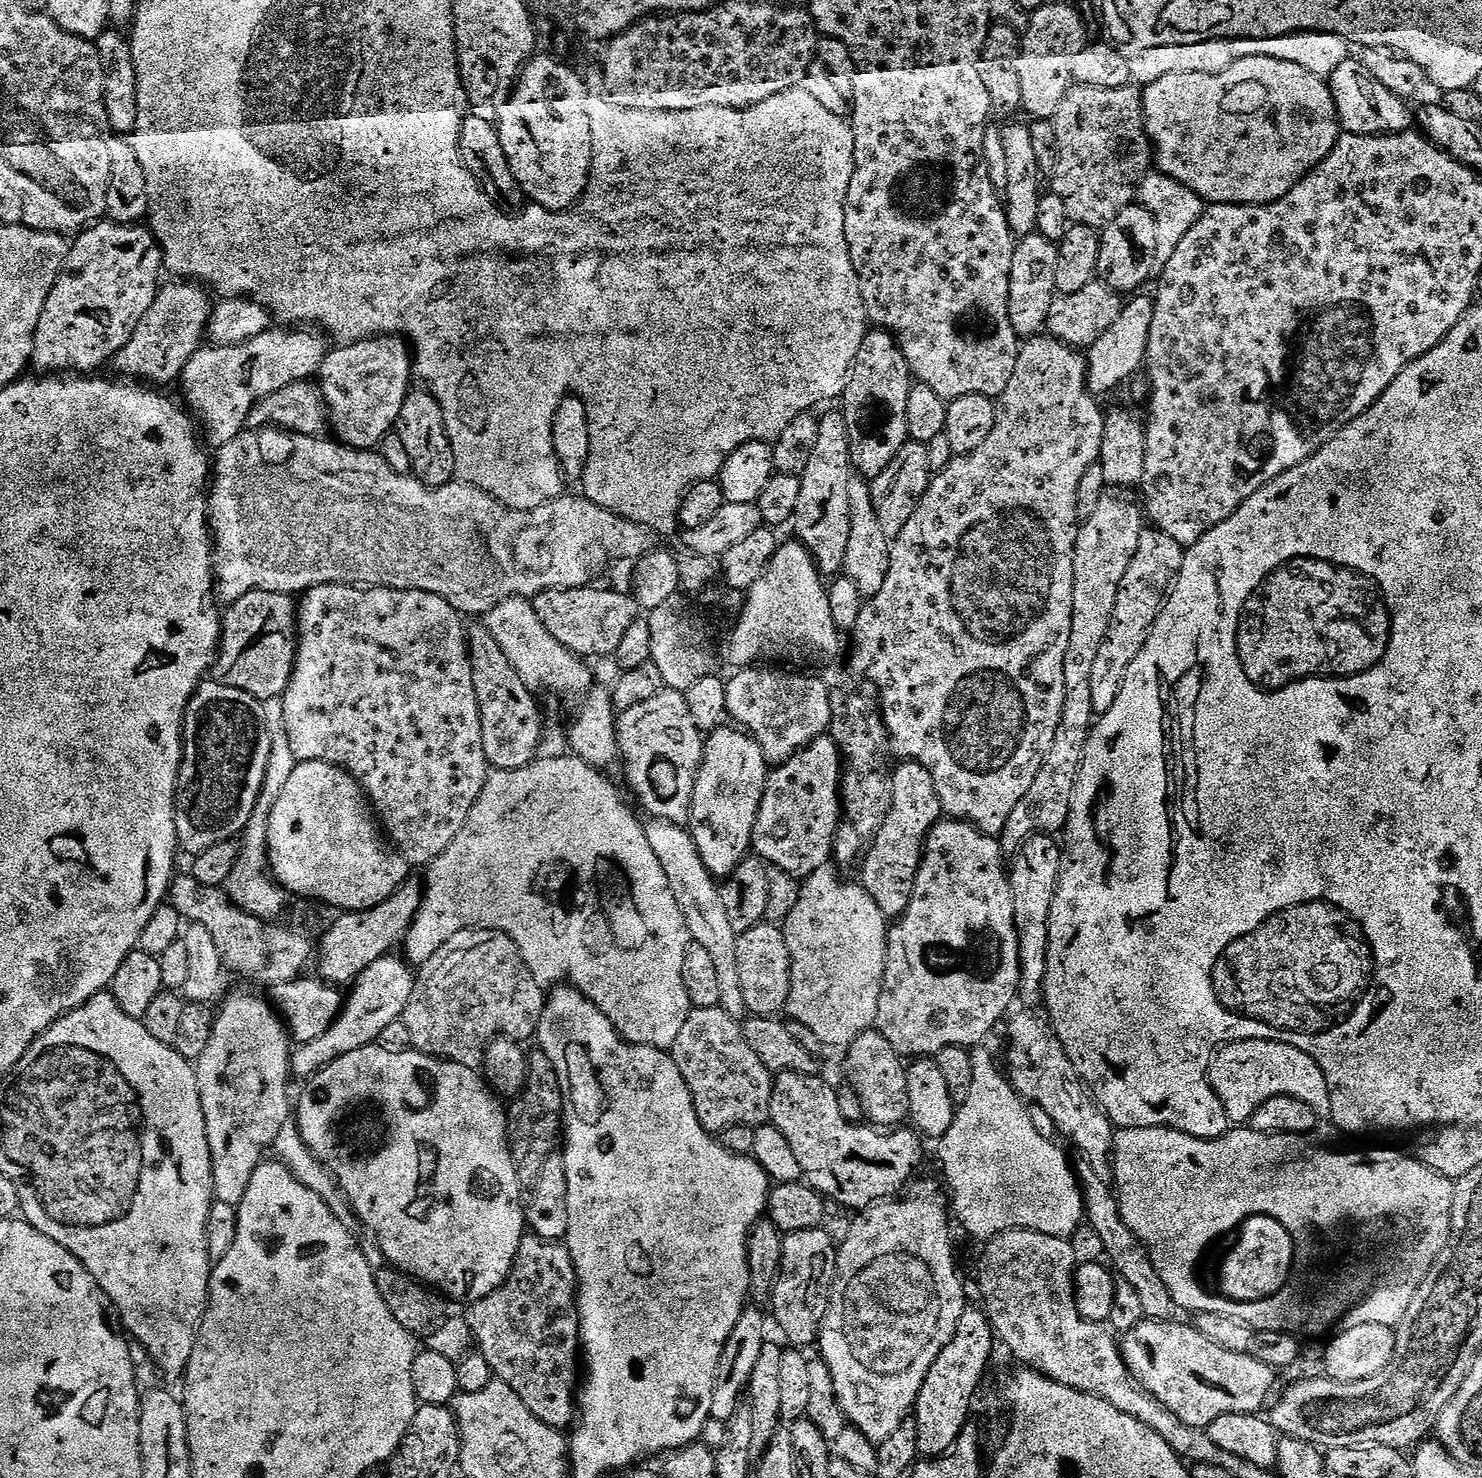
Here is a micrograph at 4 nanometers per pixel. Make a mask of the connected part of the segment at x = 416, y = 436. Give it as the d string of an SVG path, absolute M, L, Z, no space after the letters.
M405 387L396 411L394 438L402 442L402 450L406 450L411 479L427 486L443 486L449 483L452 474L450 446L444 433L444 423L440 420L436 399L423 387L420 388Z

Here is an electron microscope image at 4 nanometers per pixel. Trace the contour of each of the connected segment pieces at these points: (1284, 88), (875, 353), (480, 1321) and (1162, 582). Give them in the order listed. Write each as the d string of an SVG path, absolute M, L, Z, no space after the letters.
M1261 58L1261 60L1245 59L1226 78L1207 80L1206 78L1182 78L1166 82L1161 88L1151 93L1148 102L1146 119L1147 142L1150 145L1154 168L1159 175L1178 185L1181 191L1193 197L1208 210L1234 210L1235 212L1265 212L1284 204L1298 190L1302 190L1315 176L1331 163L1342 135L1340 123L1336 118L1334 96L1325 85L1310 78L1304 70L1296 66L1283 64L1277 60Z
M883 326L869 327L854 354L848 385L842 393L842 420L848 426L852 459L861 473L880 472L891 460L897 459L900 445L905 443L902 402L909 387L908 367L896 337Z
M531 1234L525 1235L524 1240L520 1243L520 1250L516 1255L516 1262L512 1265L512 1273L508 1276L507 1282L494 1294L490 1294L479 1300L477 1304L471 1305L467 1311L466 1319L472 1331L475 1347L478 1349L479 1355L486 1358L493 1377L501 1380L506 1386L510 1386L510 1390L514 1390L514 1394L518 1394L518 1398L522 1398L522 1406L526 1406L526 1410L530 1410L530 1414L534 1414L534 1418L538 1418L538 1422L546 1422L546 1426L557 1430L565 1430L564 1428L568 1427L571 1429L578 1420L578 1381L582 1376L582 1345L580 1343L580 1305L578 1303L576 1267L567 1247L560 1242L543 1240Z
M1148 530L1140 537L1134 558L1130 558L1130 566L1126 566L1122 586L1118 586L1118 598L1114 602L1110 630L1106 630L1106 642L1102 642L1094 670L1090 673L1090 706L1094 706L1094 717L1105 716L1110 706L1118 702L1118 694L1122 694L1122 682L1126 682L1126 674L1130 666L1134 666L1134 658L1138 658L1154 630L1168 593L1172 591L1172 585L1182 570L1185 555L1185 549L1170 542L1166 534Z

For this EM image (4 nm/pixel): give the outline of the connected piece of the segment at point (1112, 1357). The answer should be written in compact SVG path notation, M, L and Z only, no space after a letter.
M1012 1228L1009 1232L1000 1232L993 1236L991 1240L983 1245L984 1257L980 1260L980 1296L984 1299L982 1303L983 1311L988 1313L988 1321L992 1324L992 1331L1002 1343L1008 1347L1008 1352L1023 1367L1032 1368L1035 1372L1041 1372L1044 1376L1048 1376L1054 1382L1058 1382L1062 1386L1070 1386L1079 1392L1085 1392L1091 1396L1100 1396L1106 1402L1110 1402L1118 1410L1122 1410L1122 1414L1130 1414L1134 1418L1138 1418L1146 1426L1150 1426L1157 1434L1165 1438L1171 1437L1172 1424L1174 1425L1174 1417L1172 1411L1165 1404L1156 1400L1151 1391L1145 1390L1134 1379L1133 1373L1130 1371L1129 1365L1125 1363L1124 1354L1118 1340L1115 1340L1104 1324L1095 1324L1086 1318L1080 1316L1080 1311L1076 1305L1076 1270L1077 1262L1074 1258L1074 1250L1072 1249L1071 1239L1063 1236L1051 1236L1050 1234L1042 1234L1035 1232L1029 1228Z

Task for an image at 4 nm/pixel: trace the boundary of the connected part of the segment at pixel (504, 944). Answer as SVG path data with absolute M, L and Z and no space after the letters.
M493 928L465 930L459 933L451 941L450 947L441 951L431 964L432 969L421 980L419 977L415 981L412 996L402 1017L402 1025L404 1024L408 1031L408 1036L412 1039L411 1047L415 1051L425 1052L427 1056L437 1056L439 1060L449 1060L458 1066L479 1069L489 1046L501 1033L517 1042L528 1039L531 1041L535 1037L536 1027L544 1013L546 992L534 978L534 974L530 974L520 957L518 946L505 932Z

